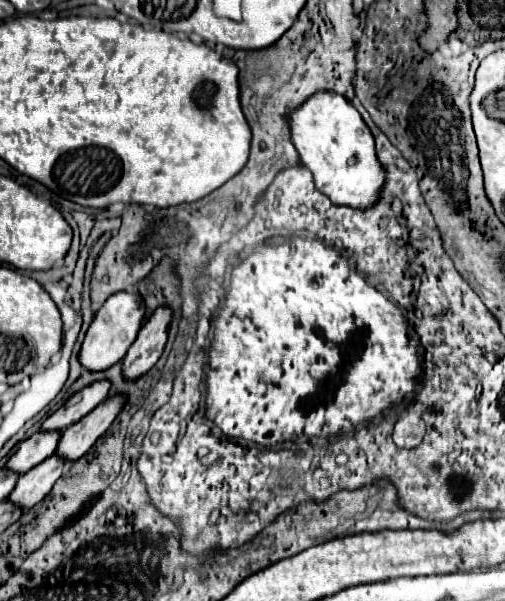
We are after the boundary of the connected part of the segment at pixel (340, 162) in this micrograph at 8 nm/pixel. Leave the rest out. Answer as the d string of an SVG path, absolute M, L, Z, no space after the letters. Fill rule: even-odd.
M330 90L316 92L298 108L290 110L288 126L292 144L302 164L312 172L316 188L334 204L366 208L376 200L376 192L380 192L380 184L384 184L384 170L376 160L374 136L350 100Z

